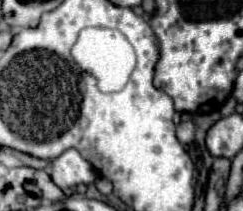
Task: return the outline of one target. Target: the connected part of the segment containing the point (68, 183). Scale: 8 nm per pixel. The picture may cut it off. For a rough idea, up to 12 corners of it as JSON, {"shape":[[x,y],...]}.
{"shape":[[77,149],[63,151],[51,179],[63,191],[97,179]]}

